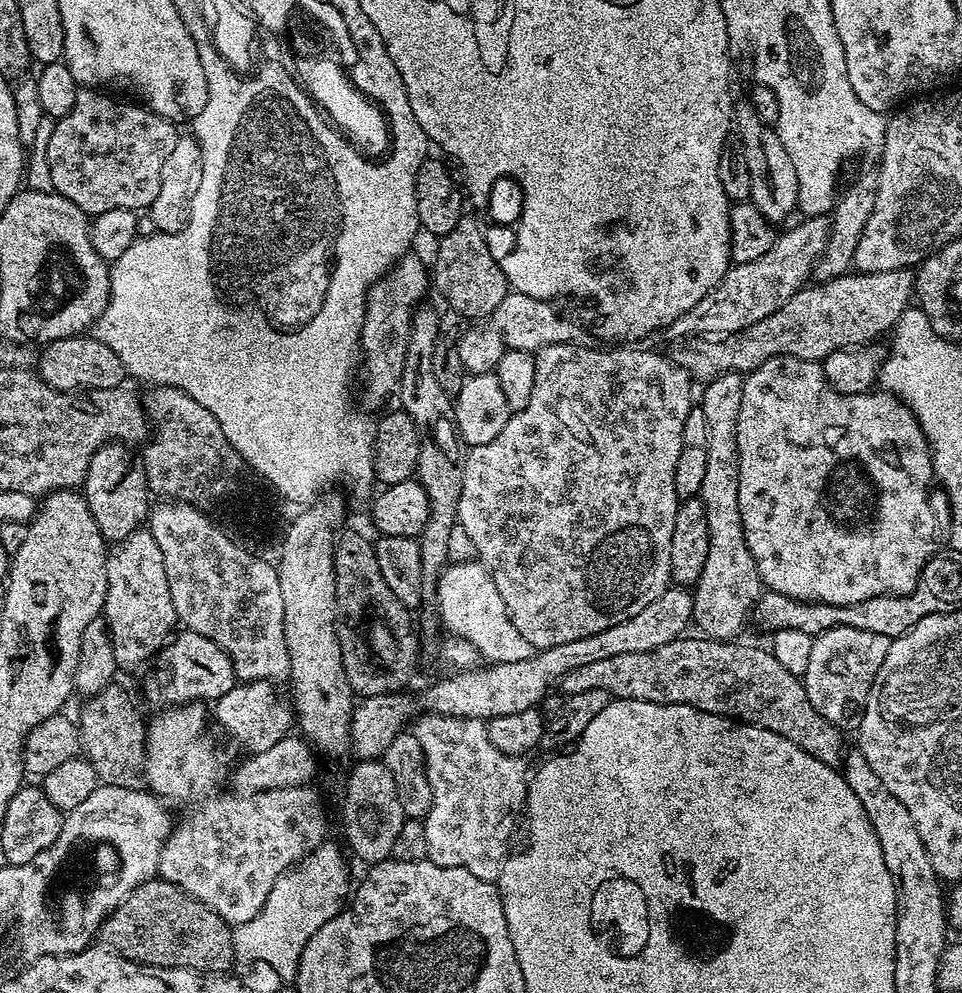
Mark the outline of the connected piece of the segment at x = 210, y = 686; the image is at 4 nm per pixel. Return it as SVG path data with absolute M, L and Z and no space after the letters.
M187 630L177 631L169 639L168 643L156 653L151 668L152 673L144 680L144 692L148 695L149 702L157 704L155 707L160 710L177 708L179 704L218 701L222 698L222 694L230 694L230 690L234 690L238 683L236 671L226 654L226 650L222 650L222 646L210 642L210 638Z

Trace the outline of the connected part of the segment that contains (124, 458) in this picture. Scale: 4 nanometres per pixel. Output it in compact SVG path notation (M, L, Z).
M119 442L104 444L90 458L88 473L82 485L82 495L90 506L90 514L94 514L94 522L98 522L98 530L102 530L102 538L106 542L125 540L130 533L137 531L147 521L150 511L150 493L146 482L144 461L136 456L131 447Z

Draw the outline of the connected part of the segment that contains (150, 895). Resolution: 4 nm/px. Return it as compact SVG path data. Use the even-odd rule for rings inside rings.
M159 878L135 888L104 919L98 936L119 956L136 964L153 964L156 968L190 968L193 972L224 974L236 960L230 925L214 914L210 906Z

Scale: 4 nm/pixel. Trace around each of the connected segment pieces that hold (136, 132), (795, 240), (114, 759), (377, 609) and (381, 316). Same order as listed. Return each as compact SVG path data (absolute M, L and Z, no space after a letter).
M96 86L81 87L70 114L55 121L46 150L54 191L92 218L106 214L106 210L151 209L154 198L158 198L158 185L162 183L162 166L178 135L177 125L162 114L150 111L139 102L127 104L124 100L115 100L104 92L107 91Z
M810 216L801 219L801 224L796 224L788 233L777 235L774 246L770 246L770 250L766 250L766 254L762 254L762 258L754 258L754 262L742 262L741 264L732 264L729 267L727 274L718 282L718 286L714 290L710 290L710 294L706 294L706 298L702 298L702 302L698 302L698 306L690 306L690 310L686 310L686 314L682 314L682 318L678 318L673 324L668 325L666 332L670 334L672 338L691 338L694 336L707 336L709 338L719 338L722 336L728 336L731 332L737 332L738 330L746 330L746 326L754 326L754 322L762 322L762 318L766 318L769 314L774 314L774 310L778 310L778 306L782 306L787 302L789 298L795 293L799 292L801 288L805 287L809 283L808 274L813 272L814 265L819 261L820 257L826 250L826 242L828 241L828 235L832 232L832 226L828 216Z
M116 682L110 683L101 692L95 692L83 701L84 709L78 715L80 743L83 755L94 766L100 784L140 788L145 783L146 720L132 705L127 690L118 685Z
M345 531L337 539L334 554L338 605L336 633L342 650L346 678L350 682L353 693L360 698L403 693L407 689L404 687L411 682L412 675L416 672L416 651L421 644L417 629L414 627L413 613L406 606L402 606L402 602L394 598L390 586L386 586L386 578L382 578L382 570L378 570L375 543L371 539L368 541L360 532L347 532Z
M409 254L389 268L385 276L380 277L368 291L368 301L364 311L364 321L360 331L360 356L362 357L362 376L364 372L364 400L369 409L376 408L388 395L395 393L400 386L402 366L406 362L406 350L412 333L412 315L421 307L423 298L430 292L430 272L415 254Z

